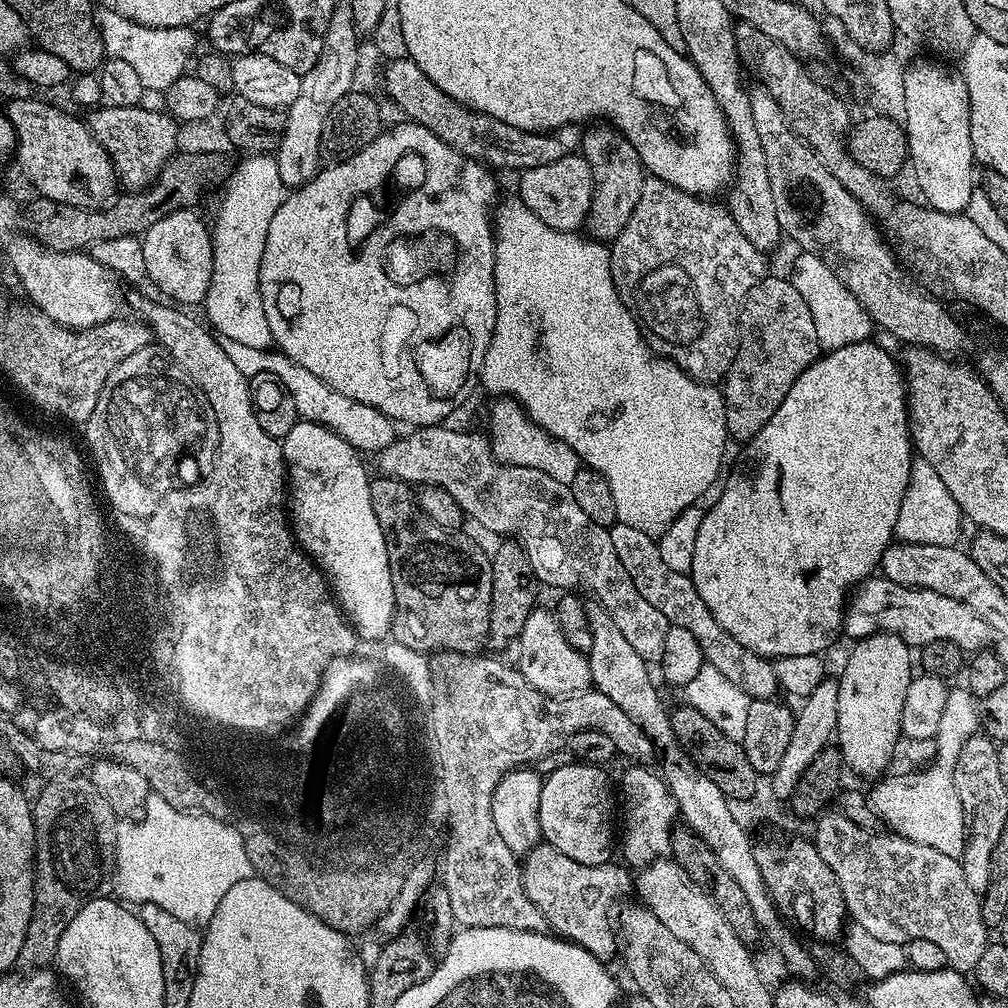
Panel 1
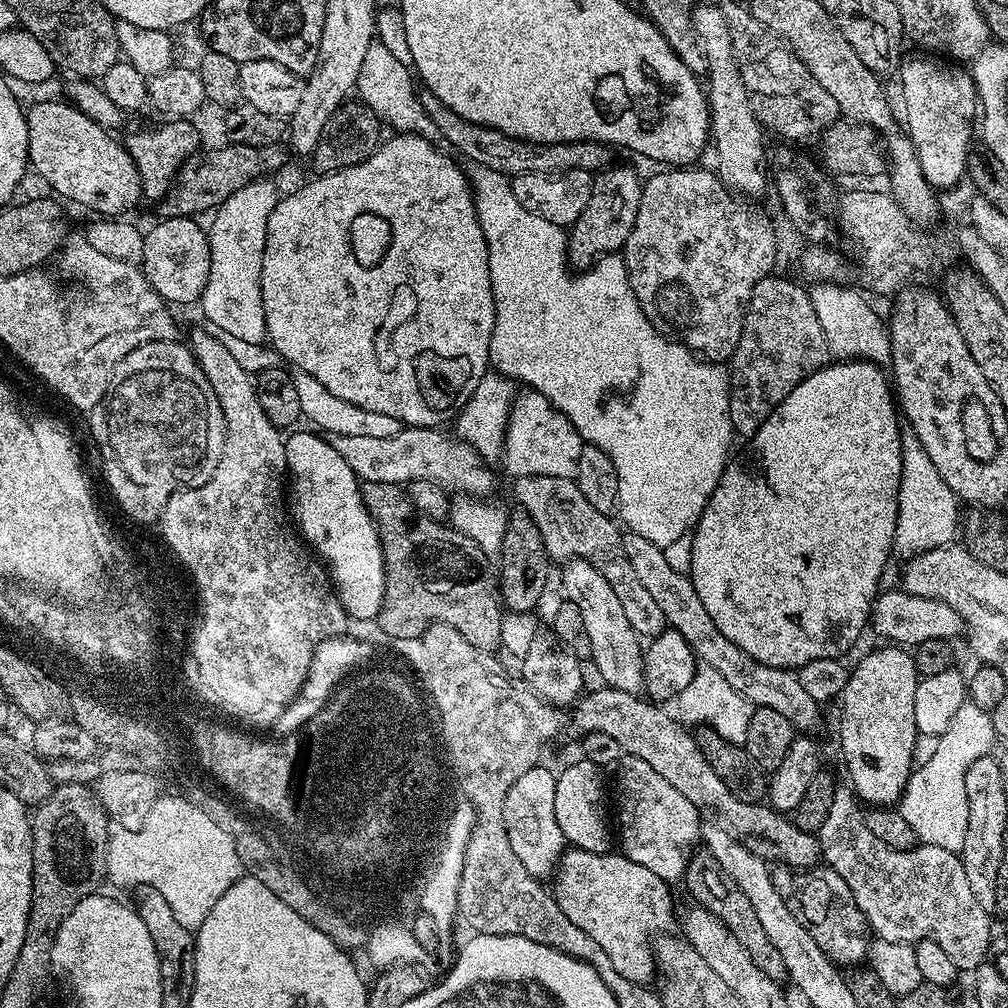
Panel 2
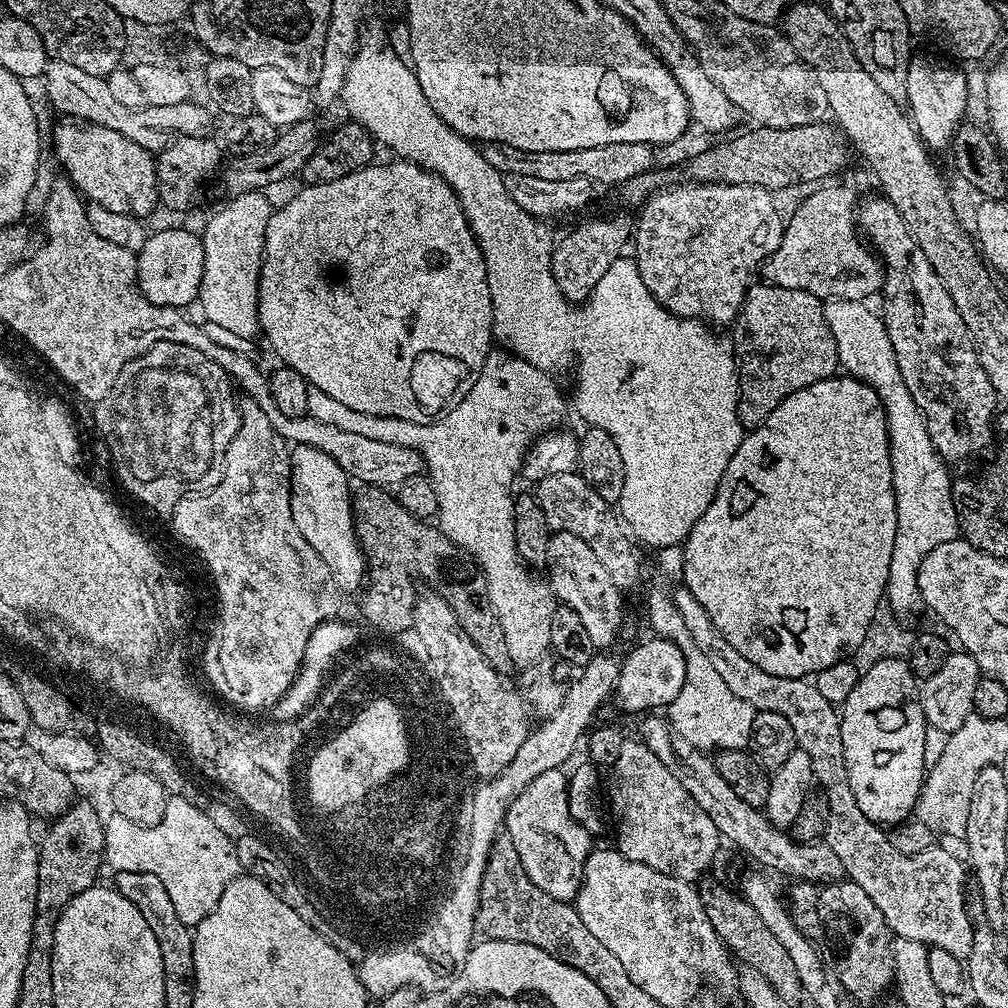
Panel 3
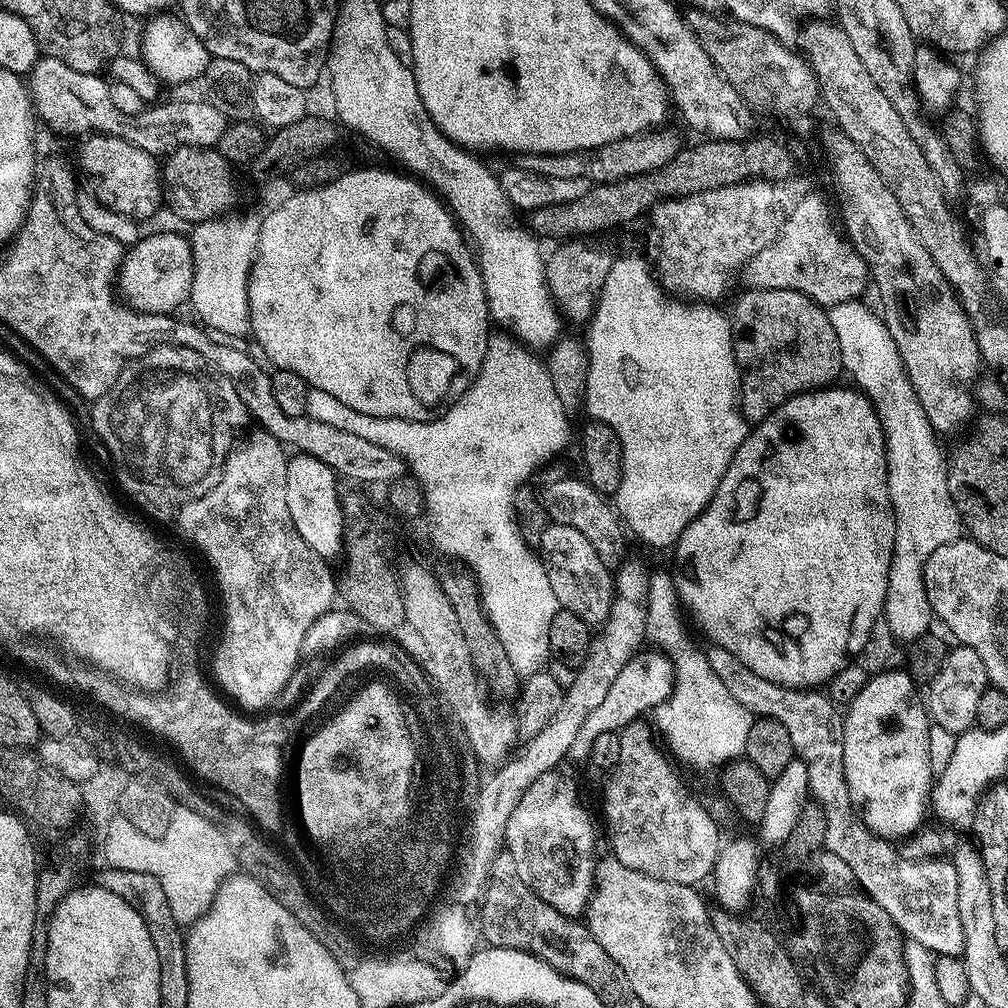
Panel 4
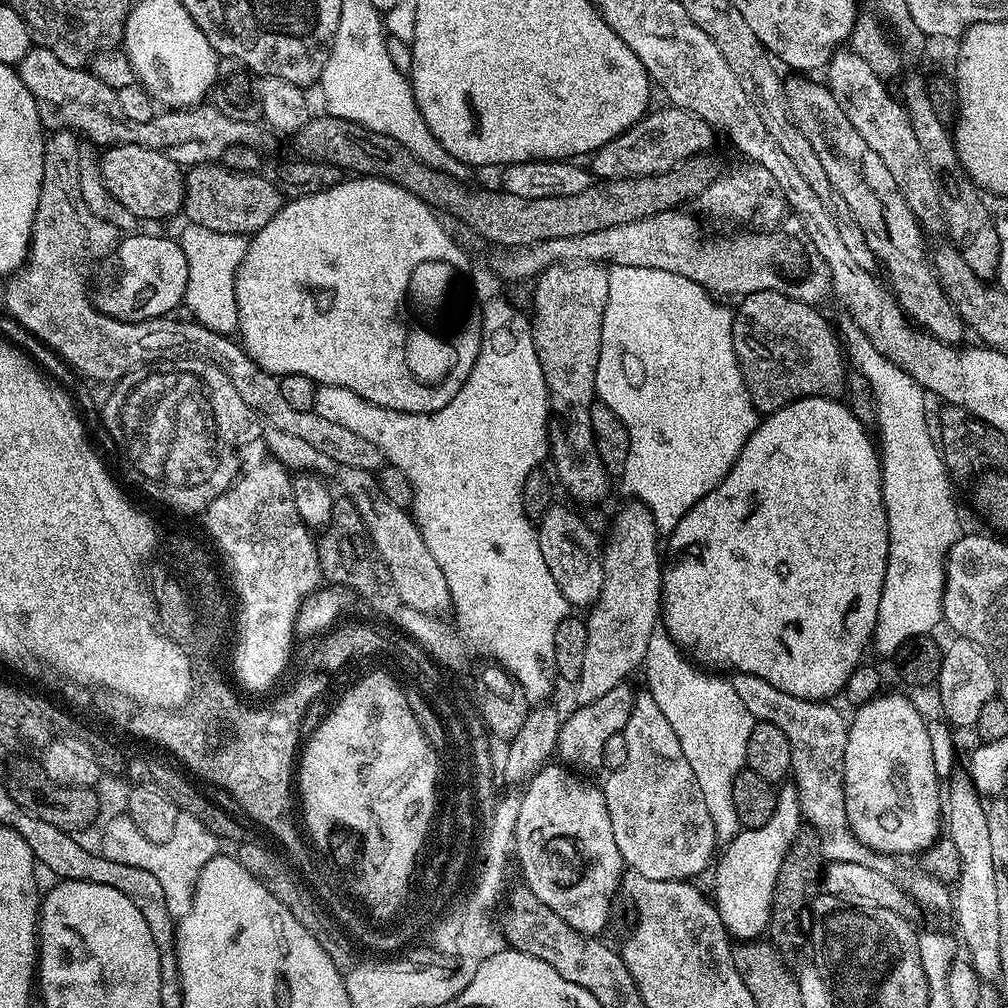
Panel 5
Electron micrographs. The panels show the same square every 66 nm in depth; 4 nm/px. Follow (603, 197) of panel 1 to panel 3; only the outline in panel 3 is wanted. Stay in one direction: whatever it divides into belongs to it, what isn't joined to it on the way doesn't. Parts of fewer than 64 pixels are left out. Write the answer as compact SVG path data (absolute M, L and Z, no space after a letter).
M600 216L597 220L584 220L577 228L572 228L560 241L556 244L556 249L550 252L550 274L556 279L556 289L563 296L573 302L583 302L587 300L588 295L594 290L594 286L598 284L598 278L602 278L602 274L606 274L606 270L610 270L610 266L614 261L621 259L625 255L624 247L629 247L630 237L634 232L634 220L628 216Z

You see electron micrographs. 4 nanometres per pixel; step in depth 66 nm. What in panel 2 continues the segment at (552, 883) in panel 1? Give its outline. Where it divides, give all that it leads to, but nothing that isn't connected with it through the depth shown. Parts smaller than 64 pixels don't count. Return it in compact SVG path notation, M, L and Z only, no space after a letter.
M569 847L560 857L559 865L554 873L556 888L554 897L562 914L590 934L602 950L606 950L606 958L610 958L614 970L635 984L647 985L648 979L657 975L658 969L654 959L654 940L672 920L672 892L669 881L658 878L654 870L646 870L646 866L638 866L638 862L630 862L622 854L590 853L584 849Z

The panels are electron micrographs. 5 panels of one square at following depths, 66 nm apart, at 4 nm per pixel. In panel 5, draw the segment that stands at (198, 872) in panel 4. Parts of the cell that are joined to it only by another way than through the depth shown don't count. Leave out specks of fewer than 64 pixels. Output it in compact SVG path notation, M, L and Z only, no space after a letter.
M187 815L180 817L179 827L176 828L173 841L169 845L161 845L156 848L155 845L148 844L148 839L143 835L136 836L135 827L128 823L128 820L116 820L115 823L112 823L111 827L108 827L107 837L104 840L104 848L108 856L123 860L127 864L138 864L140 869L147 870L149 874L154 874L154 878L158 878L162 891L166 893L166 906L170 906L170 914L173 918L185 916L190 910L192 899L196 893L196 883L202 874L202 866L206 866L206 862L210 862L210 858L214 858L218 854L216 844L218 845L218 837L210 830L206 830L206 826L202 826L202 822Z

